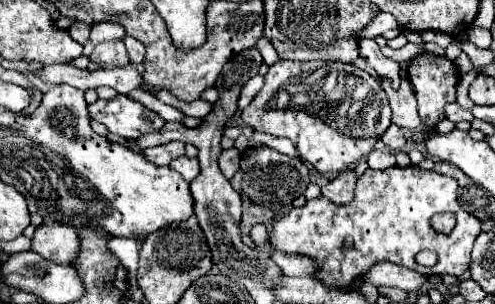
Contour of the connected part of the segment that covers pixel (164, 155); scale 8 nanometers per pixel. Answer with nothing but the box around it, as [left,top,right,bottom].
[143,141,185,165]

